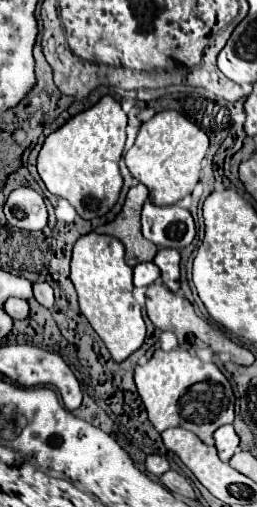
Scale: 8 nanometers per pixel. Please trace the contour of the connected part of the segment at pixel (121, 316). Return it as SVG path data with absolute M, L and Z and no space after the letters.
M87 233L73 247L71 281L79 295L79 309L103 339L111 357L121 363L135 353L145 339L145 321L141 305L133 297L133 269L125 263L123 243L109 235Z

